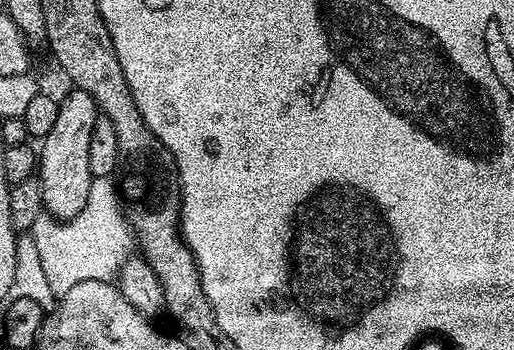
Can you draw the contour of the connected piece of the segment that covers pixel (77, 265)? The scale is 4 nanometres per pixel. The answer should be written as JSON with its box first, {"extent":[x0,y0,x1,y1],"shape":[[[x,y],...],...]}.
{"extent":[31,183,135,295],"shape":[[[94,183],[79,215],[61,220],[43,212],[39,219],[35,219],[31,232],[36,250],[39,251],[47,281],[57,295],[69,293],[71,287],[84,281],[112,282],[118,276],[119,267],[134,256],[135,234],[122,209],[118,190],[114,186],[112,189],[109,183]]]}

